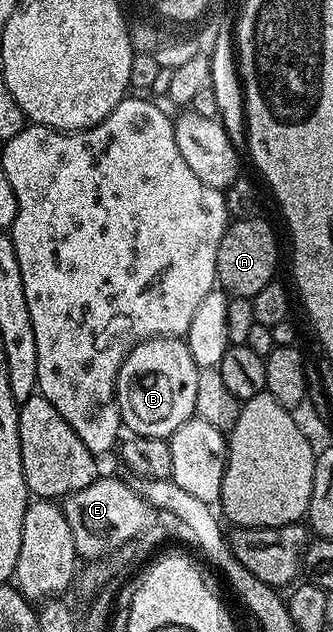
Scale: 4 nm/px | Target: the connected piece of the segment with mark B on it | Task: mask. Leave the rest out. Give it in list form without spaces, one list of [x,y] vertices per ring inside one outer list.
[[[151,337],[148,341],[140,341],[137,343],[126,355],[126,359],[122,363],[122,367],[116,376],[116,402],[118,403],[118,411],[120,412],[120,420],[123,428],[127,430],[129,434],[137,437],[162,437],[165,439],[171,437],[173,431],[178,427],[182,427],[182,423],[186,423],[186,419],[193,417],[196,412],[196,408],[194,407],[194,394],[198,388],[199,370],[188,350],[187,340],[178,337]]]

